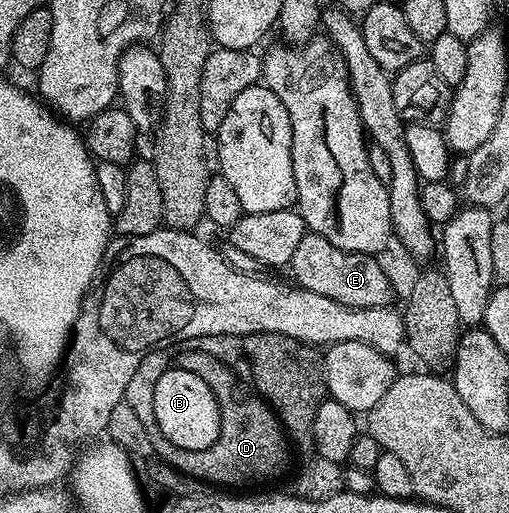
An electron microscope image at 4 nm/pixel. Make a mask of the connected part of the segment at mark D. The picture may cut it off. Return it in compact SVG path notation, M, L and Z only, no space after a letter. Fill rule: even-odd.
M242 377L238 380L231 378L231 388L229 394L223 394L221 398L215 398L219 405L219 435L213 444L209 444L209 454L199 456L199 450L186 450L177 448L185 456L185 466L179 469L178 473L183 478L196 478L199 482L212 482L215 488L239 488L235 486L248 486L255 484L255 476L263 472L271 472L279 460L289 460L289 439L283 432L283 425L279 423L279 418L272 412L270 406L264 398L260 398L258 393Z

